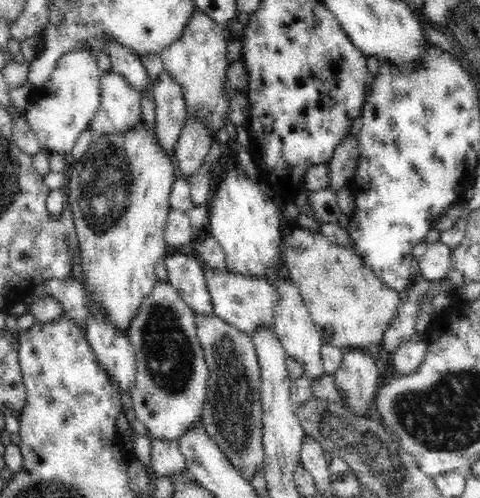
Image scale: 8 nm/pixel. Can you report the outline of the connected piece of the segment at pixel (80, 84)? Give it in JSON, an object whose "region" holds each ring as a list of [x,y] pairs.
{"region":[[[77,48],[64,53],[57,62],[49,81],[32,90],[29,107],[24,111],[30,131],[37,136],[42,149],[57,151],[67,158],[76,139],[89,128],[100,104],[100,79],[102,72],[97,66],[97,58],[89,48]]]}

